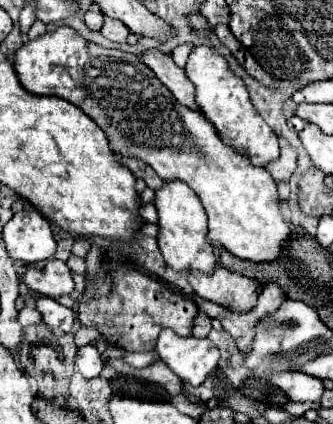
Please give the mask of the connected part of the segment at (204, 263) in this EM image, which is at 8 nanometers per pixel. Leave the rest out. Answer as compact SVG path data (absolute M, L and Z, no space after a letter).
M166 182L156 192L154 204L156 204L158 216L160 216L158 246L162 250L166 264L176 272L198 270L202 274L212 274L216 268L216 262L218 262L218 254L216 254L216 248L208 242L206 212L202 208L200 200L196 198L196 194L192 194L192 190L188 190L188 186L184 186L184 182Z

